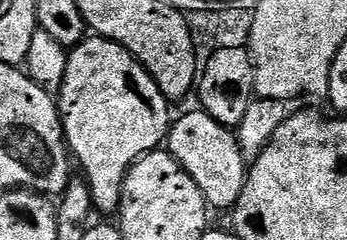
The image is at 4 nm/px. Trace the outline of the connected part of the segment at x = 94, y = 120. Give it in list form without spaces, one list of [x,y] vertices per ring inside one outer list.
[[[87,36],[82,39],[79,46],[73,47],[73,49],[69,51],[68,68],[64,72],[62,86],[56,91],[56,101],[58,103],[58,112],[62,115],[62,131],[66,133],[66,145],[70,147],[70,153],[76,159],[77,165],[78,162],[82,165],[83,171],[81,170],[81,173],[84,175],[88,185],[90,185],[95,211],[97,211],[99,215],[113,215],[122,204],[122,189],[124,188],[126,173],[133,168],[138,159],[150,153],[151,150],[159,149],[159,147],[167,141],[172,125],[172,117],[170,118],[171,103],[160,92],[156,80],[152,80],[150,73],[146,71],[125,48],[113,42],[112,39],[101,36]]]

